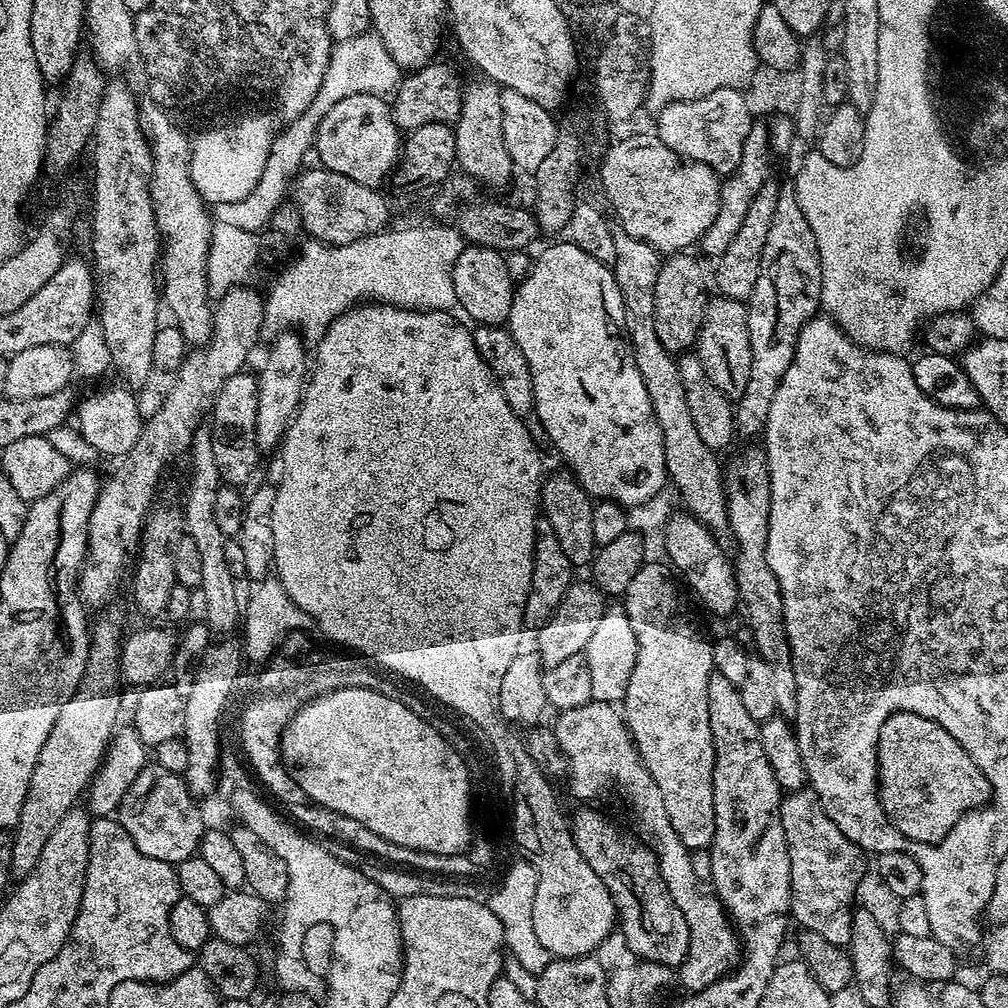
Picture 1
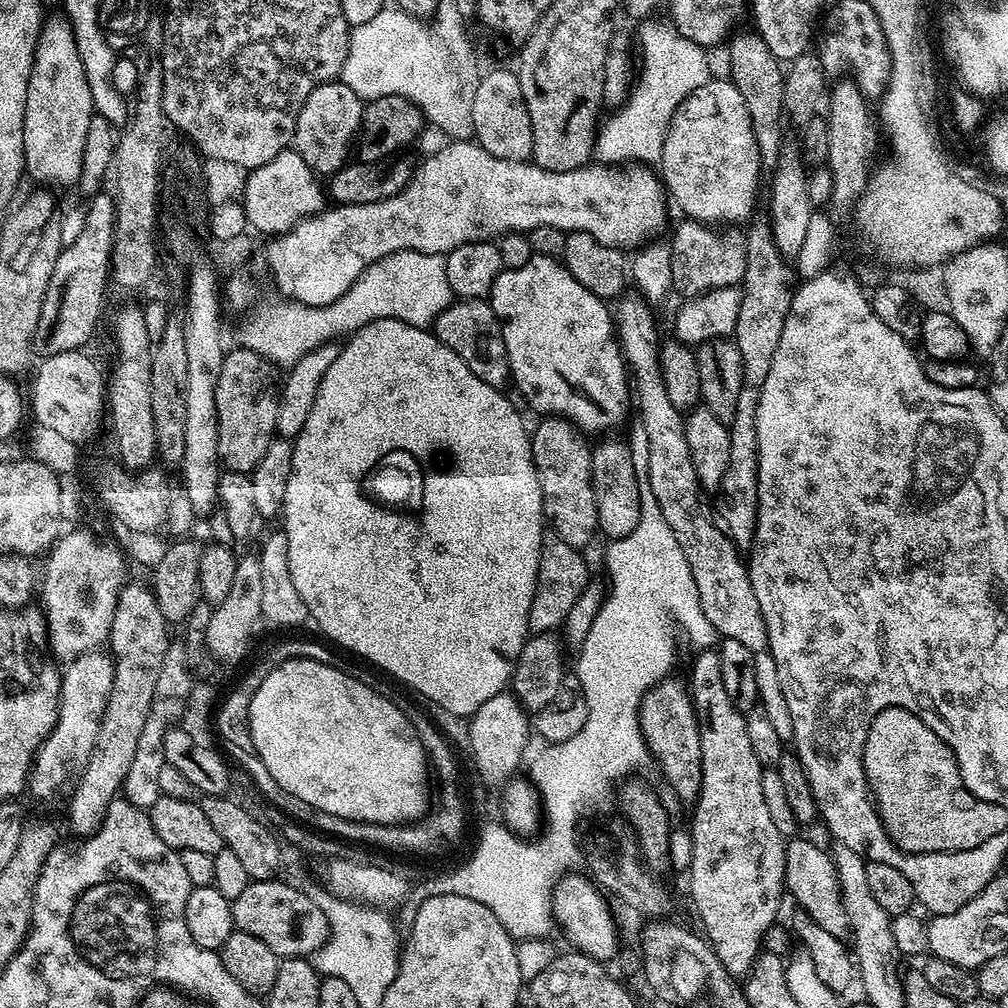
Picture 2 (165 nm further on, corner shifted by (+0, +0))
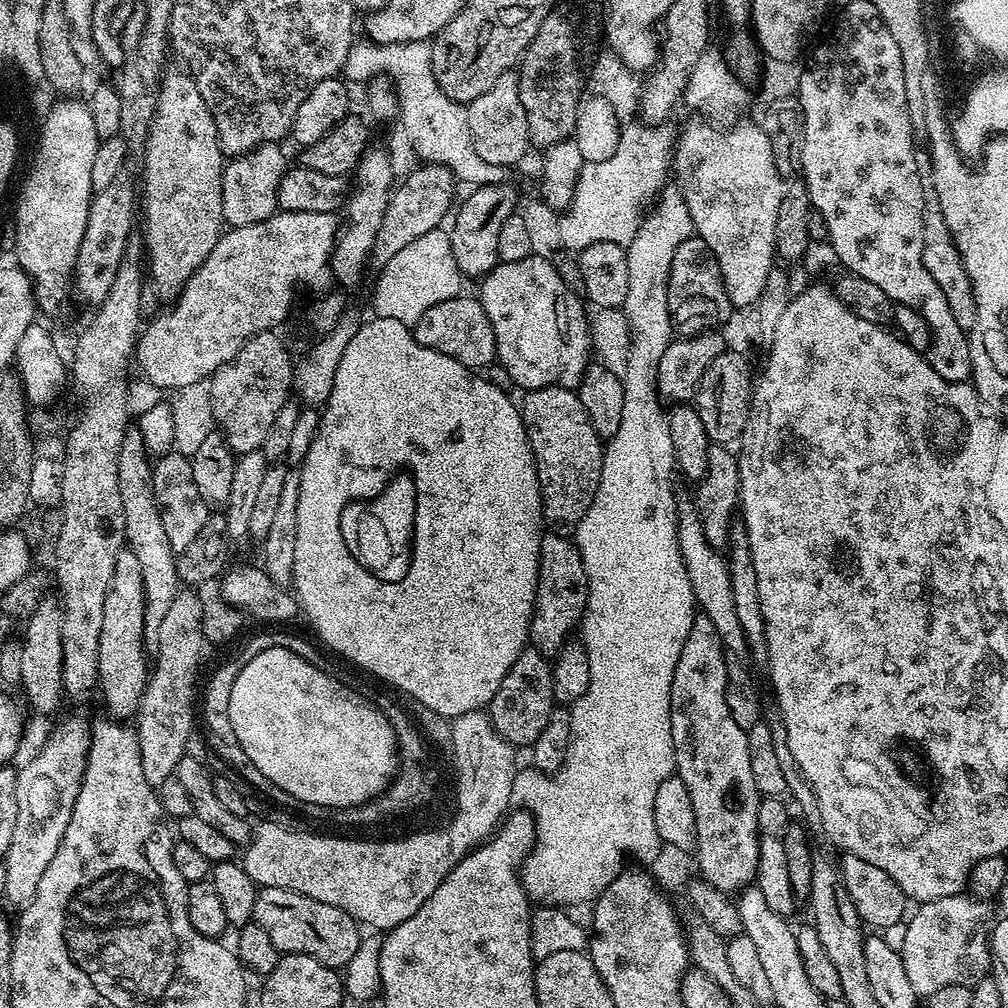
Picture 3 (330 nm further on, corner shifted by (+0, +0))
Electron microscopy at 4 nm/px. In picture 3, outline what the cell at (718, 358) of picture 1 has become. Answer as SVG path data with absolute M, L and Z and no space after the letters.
M726 350L706 366L706 374L698 382L698 390L694 397L694 406L702 418L702 426L706 430L712 444L732 446L739 441L748 415L752 409L752 389L754 372L748 365L749 357L742 352Z

